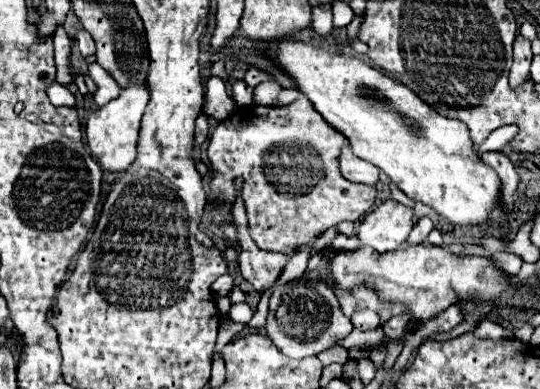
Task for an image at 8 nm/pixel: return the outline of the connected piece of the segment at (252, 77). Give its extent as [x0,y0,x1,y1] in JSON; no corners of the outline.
[245,68,271,88]

